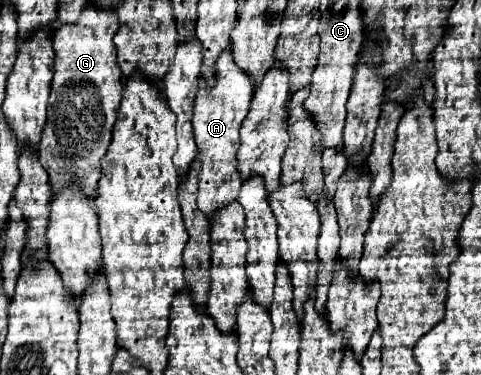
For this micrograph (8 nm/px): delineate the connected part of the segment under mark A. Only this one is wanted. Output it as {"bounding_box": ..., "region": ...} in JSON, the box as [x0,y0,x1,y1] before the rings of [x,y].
{"bounding_box":[194,50,254,218],"region":[[[226,50],[216,62],[216,84],[212,88],[206,86],[206,80],[200,78],[200,90],[194,106],[194,138],[196,150],[200,158],[200,182],[198,182],[198,208],[206,214],[206,218],[214,218],[218,210],[236,202],[240,192],[240,176],[236,170],[236,152],[240,146],[240,126],[248,114],[248,106],[252,102],[254,86],[252,78],[238,70],[232,62],[232,52]]]}

